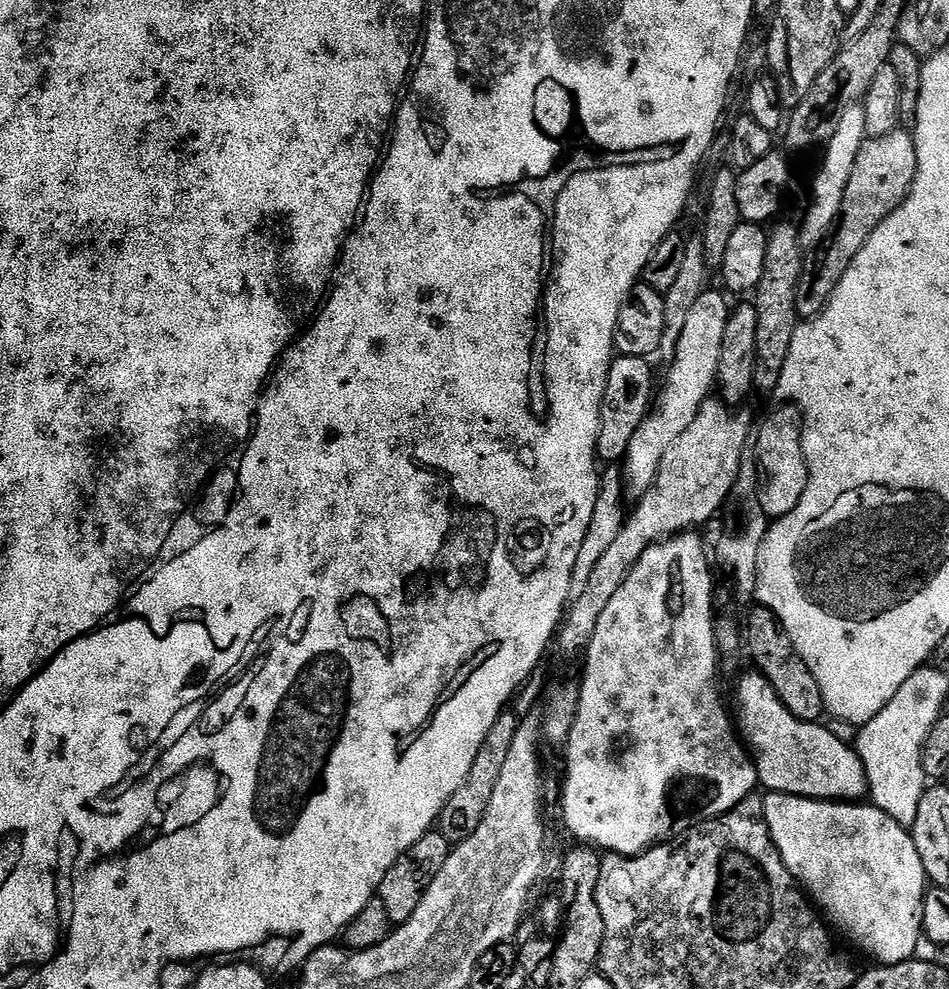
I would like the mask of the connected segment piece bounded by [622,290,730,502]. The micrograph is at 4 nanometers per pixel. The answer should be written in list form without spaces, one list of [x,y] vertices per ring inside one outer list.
[[[706,290],[702,298],[694,302],[694,310],[690,310],[686,318],[682,338],[678,338],[674,362],[667,369],[664,393],[661,396],[659,393],[638,434],[634,434],[634,442],[630,442],[630,450],[622,461],[622,479],[629,501],[641,500],[652,489],[662,458],[666,458],[672,444],[678,442],[690,422],[694,422],[698,410],[705,400],[709,399],[711,392],[708,391],[713,391],[718,370],[718,354],[722,354],[722,333],[726,330],[730,304],[724,301],[723,291],[712,291]]]

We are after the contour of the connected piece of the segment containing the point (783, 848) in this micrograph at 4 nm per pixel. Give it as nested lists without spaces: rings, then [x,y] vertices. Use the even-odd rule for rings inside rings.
[[[768,792],[764,796],[764,817],[786,870],[841,937],[849,936],[880,966],[901,964],[917,955],[916,947],[924,930],[926,877],[909,829],[864,802],[809,800],[807,796],[787,796],[784,792]]]

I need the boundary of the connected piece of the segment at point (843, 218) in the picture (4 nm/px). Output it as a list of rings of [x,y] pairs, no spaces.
[[[897,130],[882,134],[882,138],[869,136],[865,139],[862,150],[858,150],[850,182],[846,182],[846,198],[842,198],[836,227],[810,258],[805,259],[804,272],[800,275],[796,291],[797,317],[811,318],[828,305],[834,290],[838,290],[838,282],[842,282],[842,274],[850,270],[850,262],[858,258],[858,250],[866,246],[866,238],[870,238],[880,223],[902,206],[912,188],[917,166],[916,142],[911,131]]]

